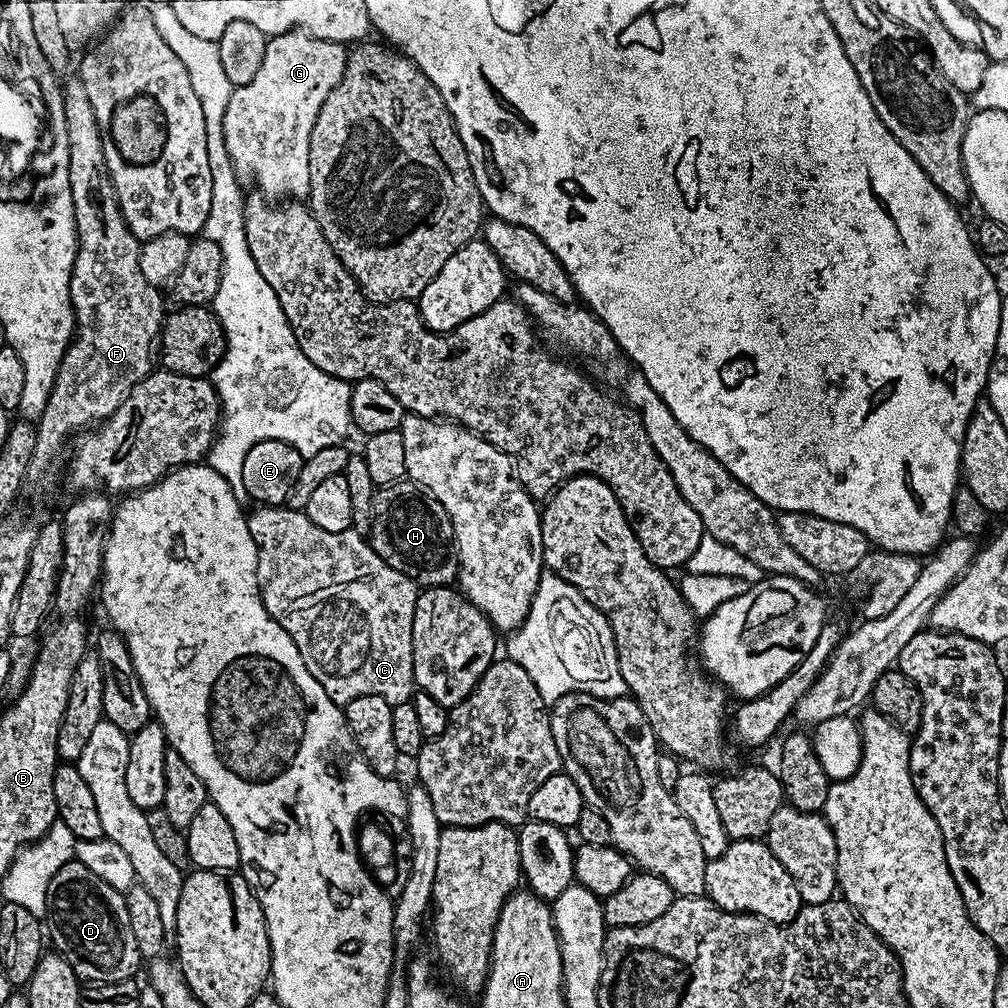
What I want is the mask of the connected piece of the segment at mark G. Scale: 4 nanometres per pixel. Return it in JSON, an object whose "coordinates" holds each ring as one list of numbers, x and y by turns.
{"coordinates":[[293,30,291,32,283,32,280,36,273,36,268,41,266,46,266,58,262,58,262,67,258,70,258,74,254,74,254,78,251,82,246,82,246,86,241,88,233,87,232,97,230,102,226,106,226,118,224,119,224,145,226,150,230,154,232,159,232,165,236,171,236,175,241,178,247,178,252,176,252,180,257,184,259,191,268,198,284,198,289,192,289,197,292,198,304,198,308,195,308,181,302,178,296,171,301,171,302,164,296,160,288,160,291,156,303,157,306,152,306,133,311,129,312,124,318,118,318,110,322,110,322,102,326,102,326,98,330,94,330,90,334,90,334,86,338,86,338,82,342,82,344,77,344,71,348,65,349,49,343,44,334,42,333,40,323,40,317,36,311,36,310,33,303,30]]}

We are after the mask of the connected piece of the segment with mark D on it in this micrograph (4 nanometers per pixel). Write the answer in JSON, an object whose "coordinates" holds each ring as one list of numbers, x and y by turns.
{"coordinates":[[73,858,72,861,69,862,66,866,62,866,62,870,58,870,58,874,54,874,54,878,50,878,50,886,48,887,48,914,46,917,46,928,50,933,50,944,55,951,59,952,62,958,66,958,66,962,70,962,70,970,74,970,74,974,76,977,82,981,87,982,88,984,105,984,106,982,122,982,123,980,133,979,137,974,136,971,141,971,142,968,142,957,140,955,140,951,138,950,138,942,134,942,134,934,130,931,130,914,126,910,126,902,124,901,124,893,119,892,118,890,114,890,114,886,106,886,106,882,102,882,102,878,98,878,98,874,92,873,91,870,86,870,86,866,82,866,82,862]]}

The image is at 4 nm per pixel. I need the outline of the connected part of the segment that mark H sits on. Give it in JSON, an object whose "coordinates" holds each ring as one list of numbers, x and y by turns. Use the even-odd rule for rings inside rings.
{"coordinates":[[405,478,396,484,380,486,372,503,372,531,370,543,378,555,394,570,406,574,418,586,424,588,442,588,457,583,460,565,454,555,452,523,442,506,425,488,419,488]]}

